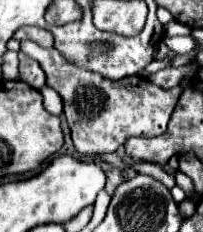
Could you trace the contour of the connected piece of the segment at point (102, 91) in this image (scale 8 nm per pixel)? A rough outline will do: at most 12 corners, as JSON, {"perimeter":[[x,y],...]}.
{"perimeter":[[22,41],[82,155],[166,131],[182,87],[108,81]]}

